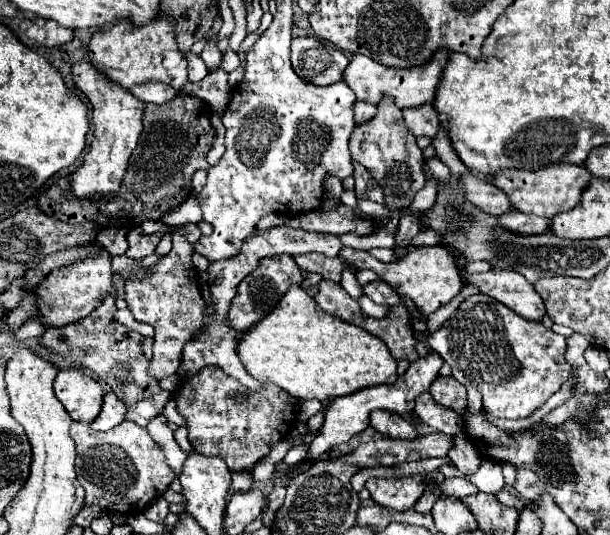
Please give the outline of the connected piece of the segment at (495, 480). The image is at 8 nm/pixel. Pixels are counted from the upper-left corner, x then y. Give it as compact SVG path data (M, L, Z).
M483 458L481 460L481 468L469 480L481 492L489 492L489 494L499 492L505 486L505 480L503 480L503 474L501 474L501 464L497 460L491 460L491 458Z

